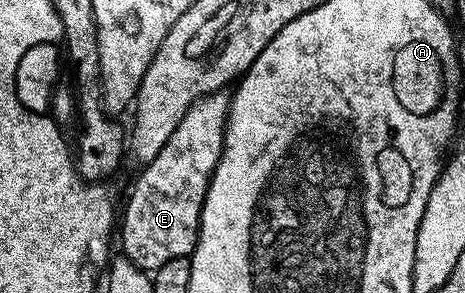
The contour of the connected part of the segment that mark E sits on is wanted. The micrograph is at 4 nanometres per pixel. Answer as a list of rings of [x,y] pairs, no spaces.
[[[224,92],[205,94],[182,116],[182,124],[174,128],[174,136],[162,144],[162,152],[154,156],[143,167],[144,170],[136,178],[132,191],[128,194],[128,204],[122,208],[122,225],[118,230],[118,238],[124,241],[122,254],[131,260],[138,269],[155,272],[166,264],[166,260],[187,258],[196,248],[200,235],[200,213],[204,198],[208,195],[208,185],[212,174],[220,162],[220,154],[224,150],[224,123],[228,121],[229,95]]]

